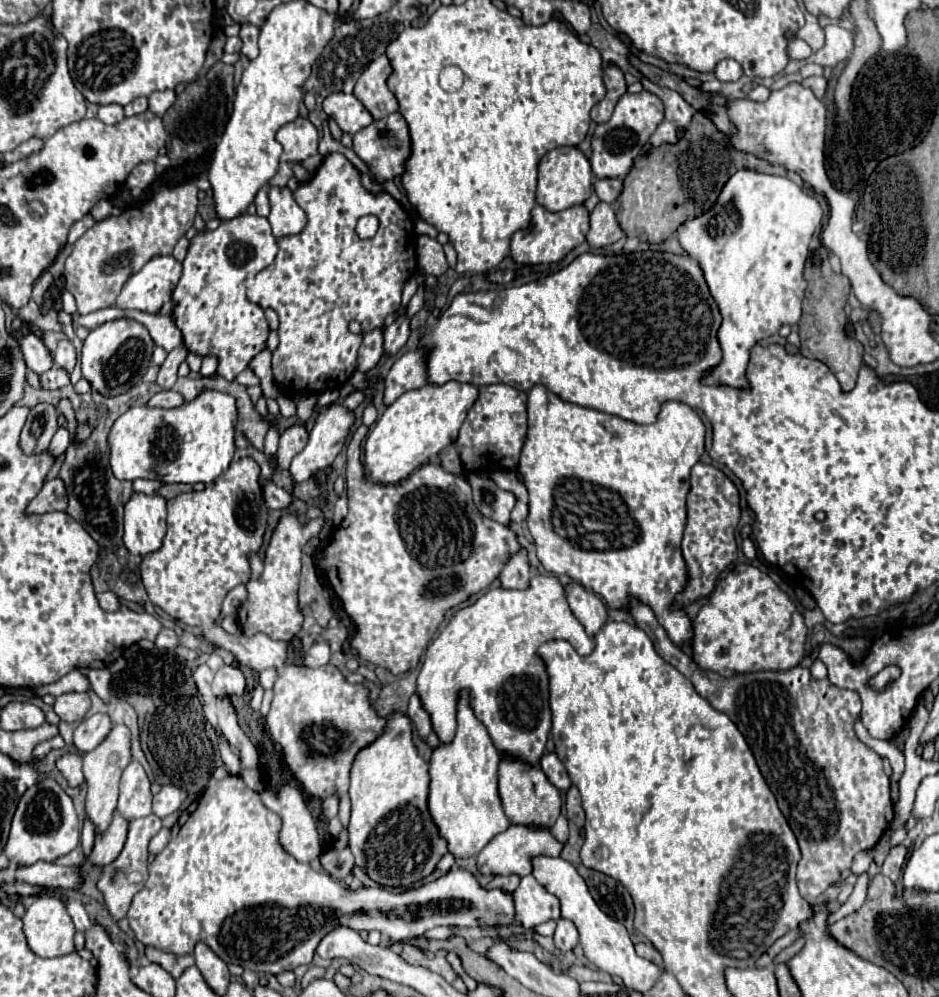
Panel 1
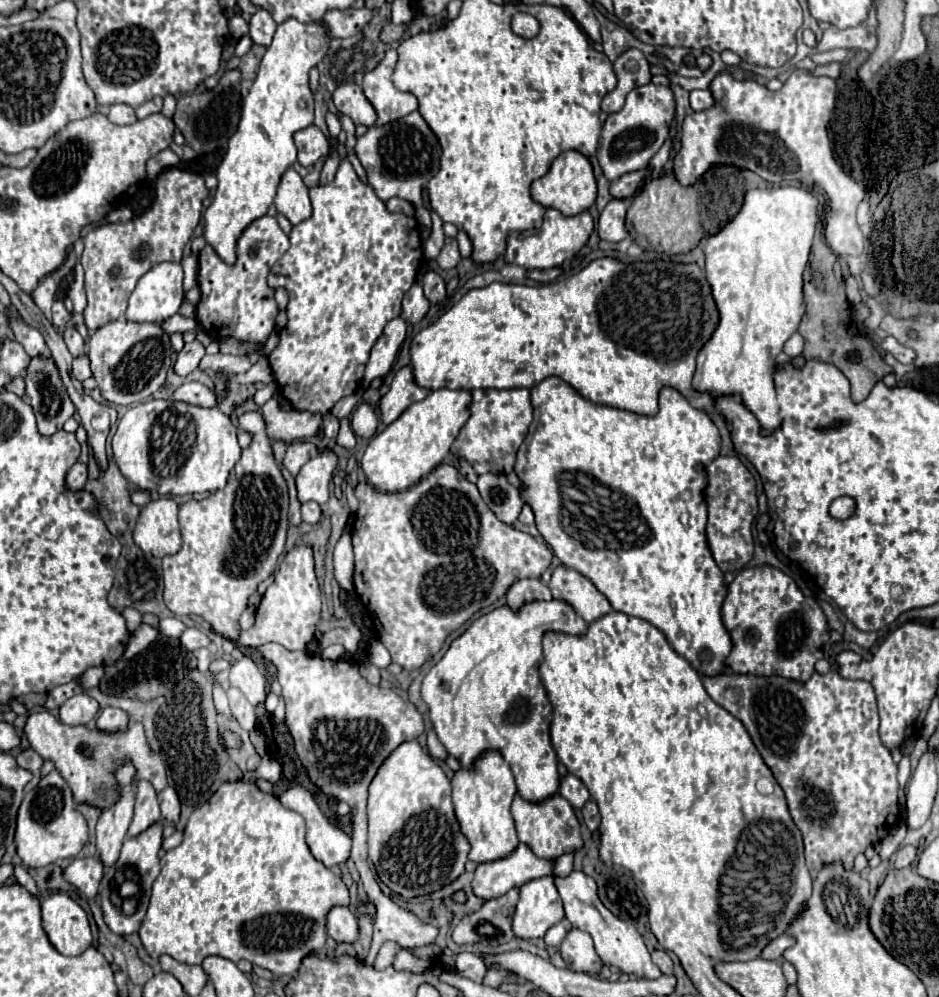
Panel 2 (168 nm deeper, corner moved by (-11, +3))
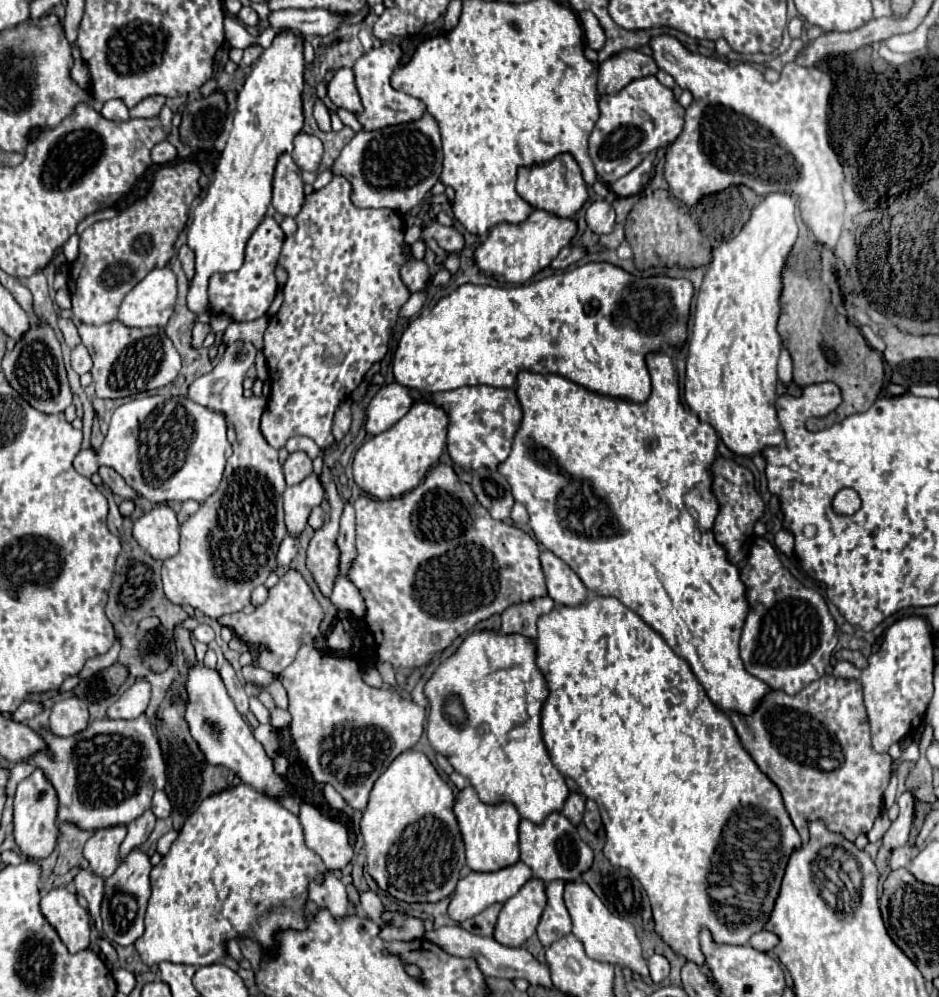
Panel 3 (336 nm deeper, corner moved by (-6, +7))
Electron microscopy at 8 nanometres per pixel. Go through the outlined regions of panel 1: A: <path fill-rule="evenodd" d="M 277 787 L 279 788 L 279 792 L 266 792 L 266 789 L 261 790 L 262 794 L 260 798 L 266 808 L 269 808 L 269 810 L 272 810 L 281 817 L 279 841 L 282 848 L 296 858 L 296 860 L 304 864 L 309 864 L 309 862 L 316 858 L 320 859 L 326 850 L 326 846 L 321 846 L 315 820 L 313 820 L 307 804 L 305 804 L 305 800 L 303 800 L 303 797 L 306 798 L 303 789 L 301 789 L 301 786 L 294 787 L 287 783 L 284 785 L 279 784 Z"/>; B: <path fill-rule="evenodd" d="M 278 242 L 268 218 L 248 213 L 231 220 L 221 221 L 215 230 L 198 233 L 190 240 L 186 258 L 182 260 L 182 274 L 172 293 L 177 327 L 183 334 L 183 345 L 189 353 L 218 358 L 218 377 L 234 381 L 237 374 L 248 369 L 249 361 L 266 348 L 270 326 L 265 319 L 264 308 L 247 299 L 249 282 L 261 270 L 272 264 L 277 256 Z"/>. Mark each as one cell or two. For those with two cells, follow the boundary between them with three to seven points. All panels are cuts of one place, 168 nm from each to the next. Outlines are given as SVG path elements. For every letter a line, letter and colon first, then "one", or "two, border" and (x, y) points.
A: one
B: one

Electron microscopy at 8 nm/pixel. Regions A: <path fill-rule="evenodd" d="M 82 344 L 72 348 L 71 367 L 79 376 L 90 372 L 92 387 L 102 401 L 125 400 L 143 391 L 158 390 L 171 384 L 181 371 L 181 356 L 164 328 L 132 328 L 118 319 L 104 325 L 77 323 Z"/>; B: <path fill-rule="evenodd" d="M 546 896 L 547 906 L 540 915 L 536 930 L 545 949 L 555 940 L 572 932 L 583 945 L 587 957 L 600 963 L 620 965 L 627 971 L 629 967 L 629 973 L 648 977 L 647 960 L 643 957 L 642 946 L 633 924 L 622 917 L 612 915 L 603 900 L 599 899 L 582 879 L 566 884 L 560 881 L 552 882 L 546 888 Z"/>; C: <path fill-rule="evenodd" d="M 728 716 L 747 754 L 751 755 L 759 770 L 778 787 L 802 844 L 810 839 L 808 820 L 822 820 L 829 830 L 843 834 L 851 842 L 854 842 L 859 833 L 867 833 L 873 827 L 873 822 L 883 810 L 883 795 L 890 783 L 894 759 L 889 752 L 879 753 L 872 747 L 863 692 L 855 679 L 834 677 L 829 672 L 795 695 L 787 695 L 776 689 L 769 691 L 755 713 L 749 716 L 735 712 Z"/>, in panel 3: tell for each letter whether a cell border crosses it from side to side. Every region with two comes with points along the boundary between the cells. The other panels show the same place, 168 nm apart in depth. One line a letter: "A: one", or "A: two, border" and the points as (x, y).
A: two, border (81, 344), (88, 351), (92, 360), (90, 372)
B: two, border (564, 884), (563, 901), (570, 917), (572, 931)
C: one

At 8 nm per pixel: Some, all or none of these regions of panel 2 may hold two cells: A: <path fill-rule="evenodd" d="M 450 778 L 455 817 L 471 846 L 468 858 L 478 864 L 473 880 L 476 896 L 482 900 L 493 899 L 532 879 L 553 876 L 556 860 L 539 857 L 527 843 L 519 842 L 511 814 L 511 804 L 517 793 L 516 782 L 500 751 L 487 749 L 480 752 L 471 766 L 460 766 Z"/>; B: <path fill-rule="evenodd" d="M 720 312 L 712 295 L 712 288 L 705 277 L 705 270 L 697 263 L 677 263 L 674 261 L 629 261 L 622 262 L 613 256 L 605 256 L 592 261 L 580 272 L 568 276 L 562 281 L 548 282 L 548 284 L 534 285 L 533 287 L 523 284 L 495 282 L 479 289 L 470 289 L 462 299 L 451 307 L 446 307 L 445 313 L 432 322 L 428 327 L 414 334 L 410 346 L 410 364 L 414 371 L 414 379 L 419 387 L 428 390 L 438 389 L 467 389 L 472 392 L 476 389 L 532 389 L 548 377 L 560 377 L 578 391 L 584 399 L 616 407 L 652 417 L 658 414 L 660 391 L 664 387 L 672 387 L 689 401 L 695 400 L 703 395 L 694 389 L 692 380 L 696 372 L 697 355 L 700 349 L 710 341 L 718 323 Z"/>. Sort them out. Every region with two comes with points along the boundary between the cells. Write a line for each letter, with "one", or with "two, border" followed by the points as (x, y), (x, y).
A: two, border (518, 841), (506, 855), (478, 864)
B: one

